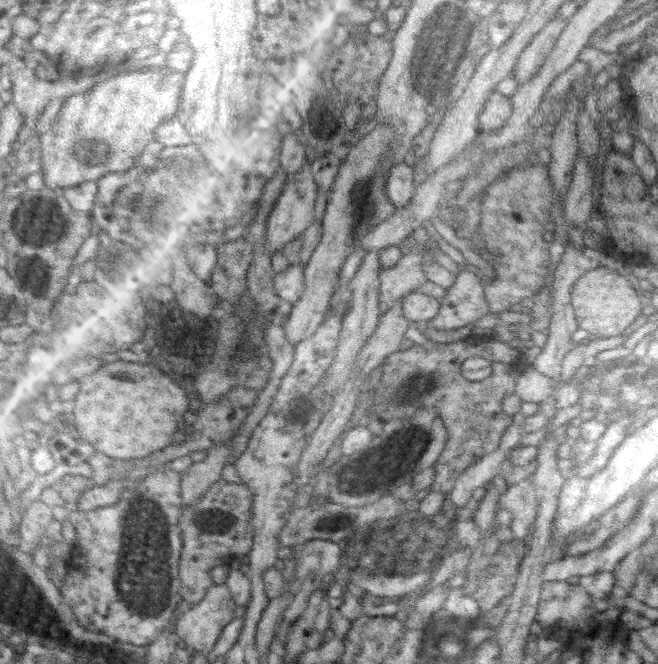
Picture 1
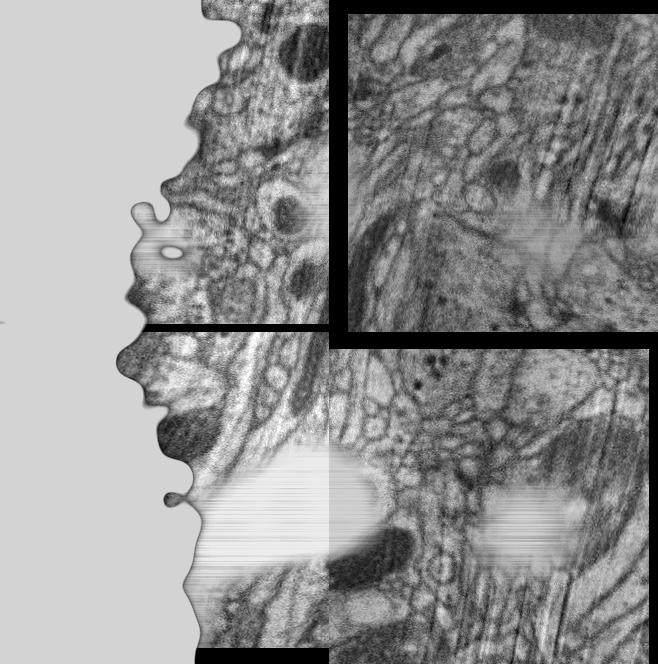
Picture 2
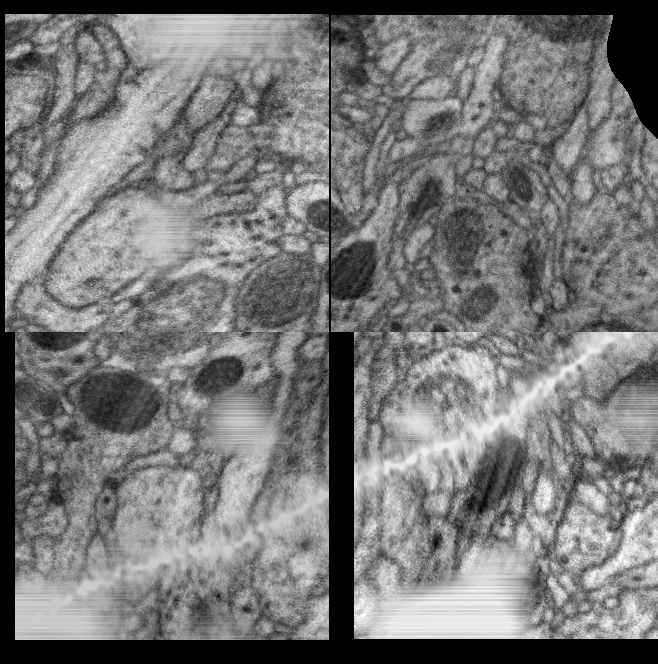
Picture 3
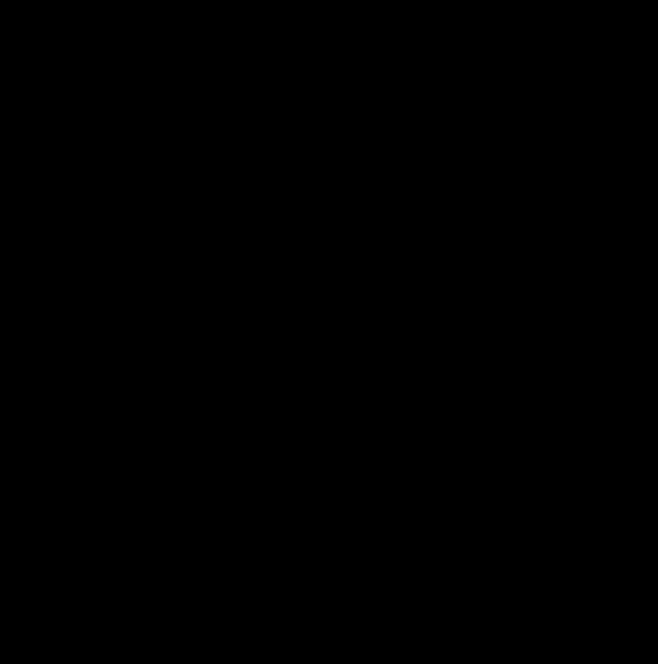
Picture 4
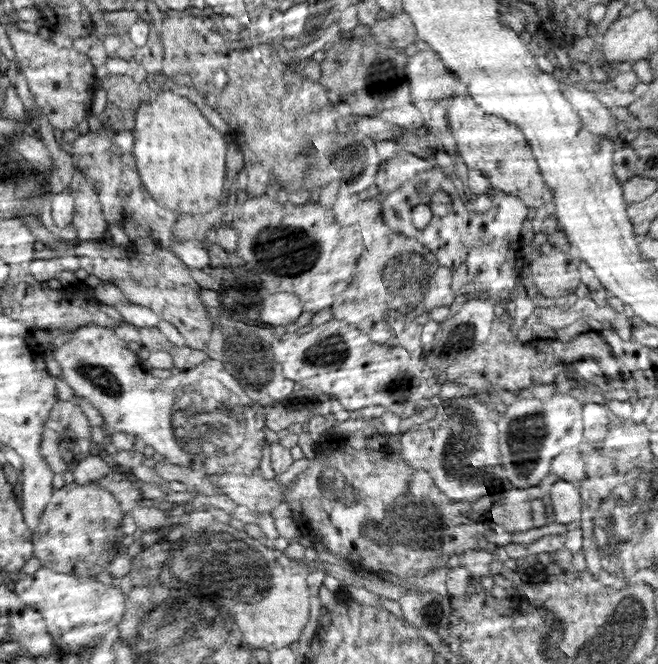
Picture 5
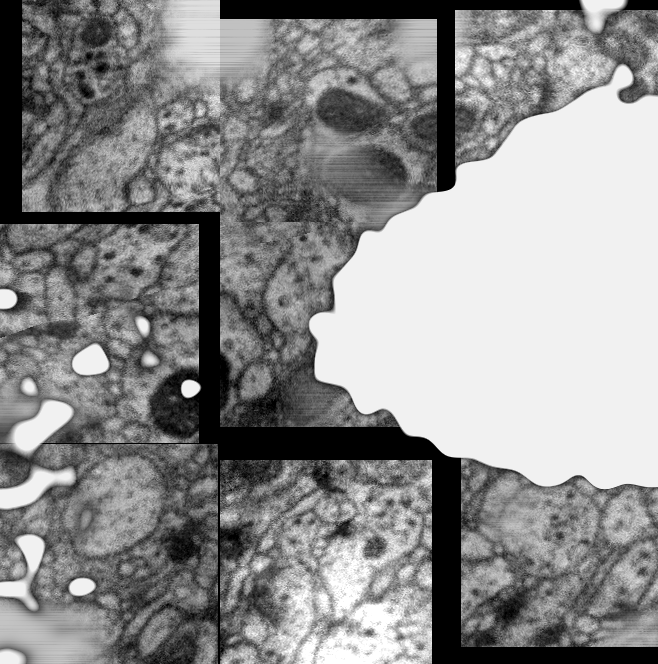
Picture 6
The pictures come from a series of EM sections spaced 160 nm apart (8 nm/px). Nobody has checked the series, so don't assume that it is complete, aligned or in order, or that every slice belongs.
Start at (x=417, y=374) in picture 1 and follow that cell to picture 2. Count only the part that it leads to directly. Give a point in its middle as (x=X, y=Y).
(x=442, y=506)

